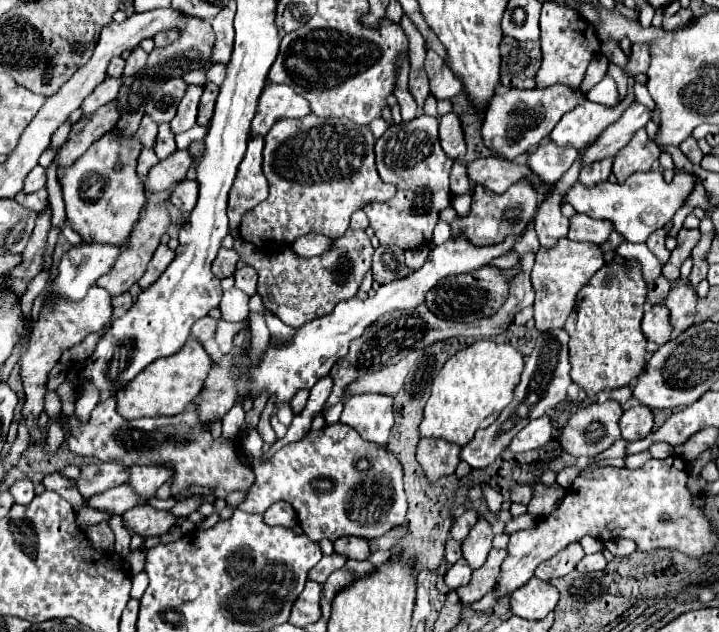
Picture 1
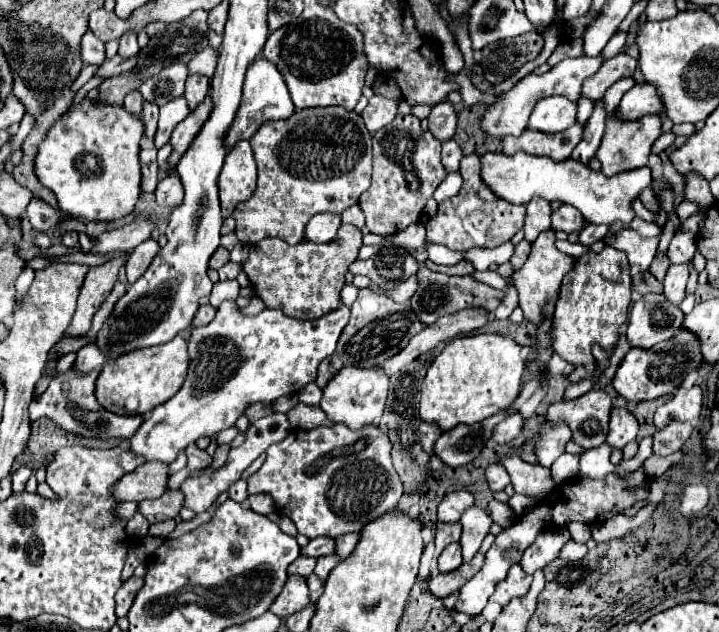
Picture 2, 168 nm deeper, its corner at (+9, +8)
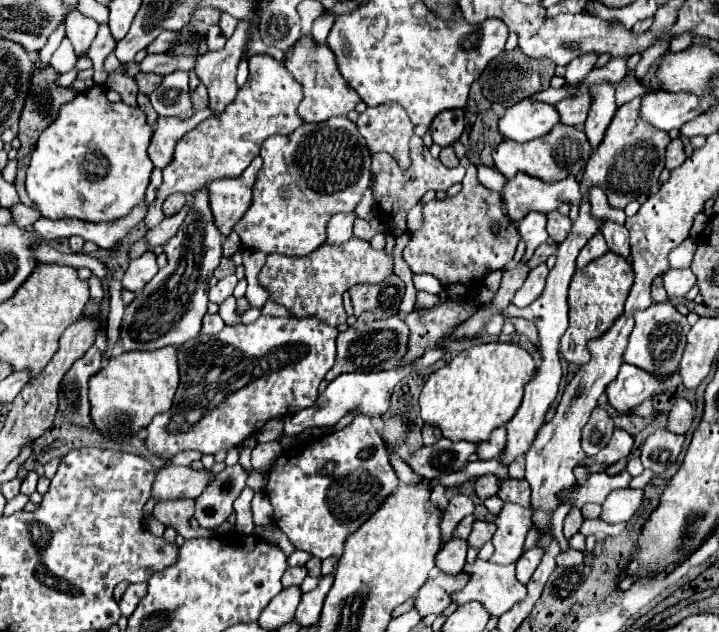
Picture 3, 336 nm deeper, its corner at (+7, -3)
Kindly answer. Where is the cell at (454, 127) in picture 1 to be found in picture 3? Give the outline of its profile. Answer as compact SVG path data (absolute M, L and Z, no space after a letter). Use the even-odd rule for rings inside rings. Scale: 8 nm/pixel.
M446 110L446 112L440 112L432 120L430 134L432 134L434 144L444 148L444 146L450 146L456 140L460 140L464 128L466 128L464 110Z

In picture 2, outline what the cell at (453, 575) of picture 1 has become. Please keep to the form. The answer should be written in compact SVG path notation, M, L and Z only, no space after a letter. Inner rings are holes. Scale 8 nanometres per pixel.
M460 543L448 545L440 557L438 557L438 571L440 573L452 573L456 567L462 565L462 555L460 555Z

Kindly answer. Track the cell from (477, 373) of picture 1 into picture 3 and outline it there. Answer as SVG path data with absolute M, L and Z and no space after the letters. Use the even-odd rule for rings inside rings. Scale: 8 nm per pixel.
M488 342L462 350L450 364L430 374L420 394L426 424L436 424L452 442L484 442L492 430L512 420L520 408L524 386L536 376L534 358L518 344Z

